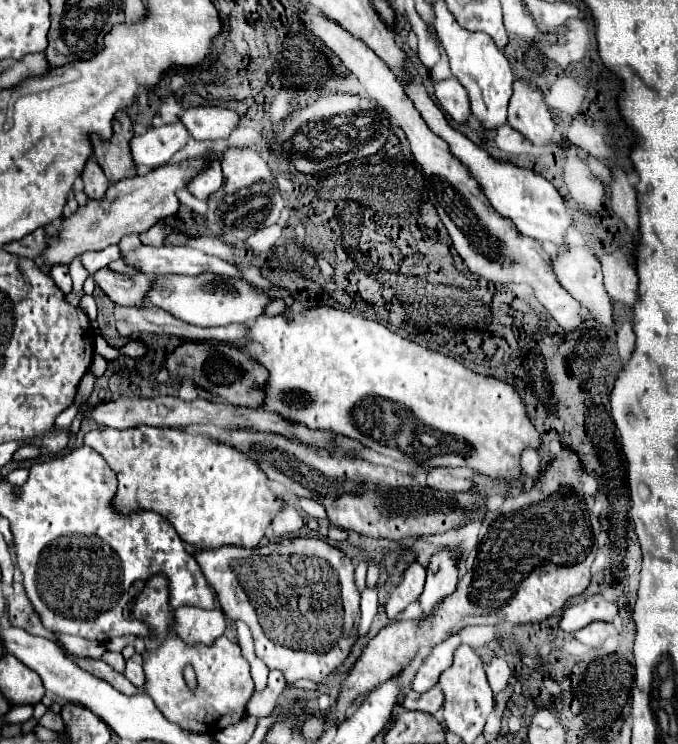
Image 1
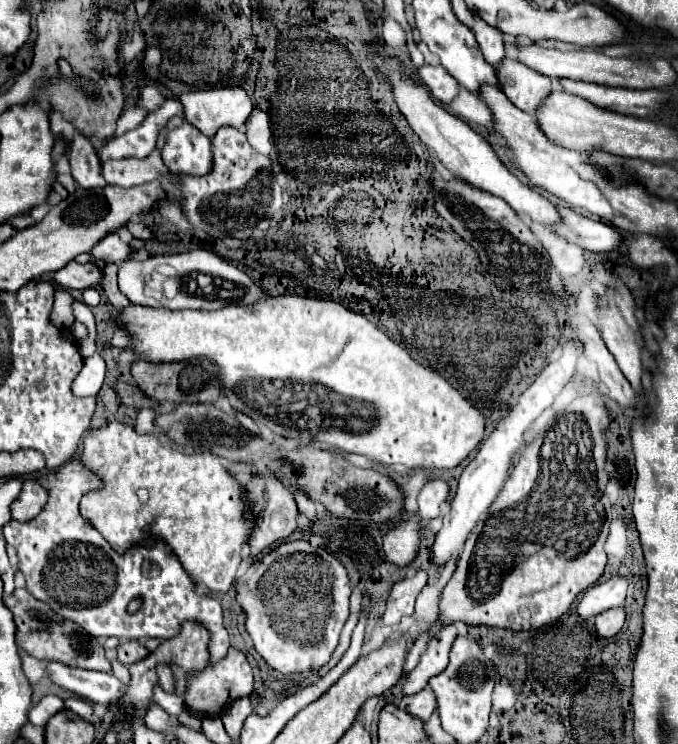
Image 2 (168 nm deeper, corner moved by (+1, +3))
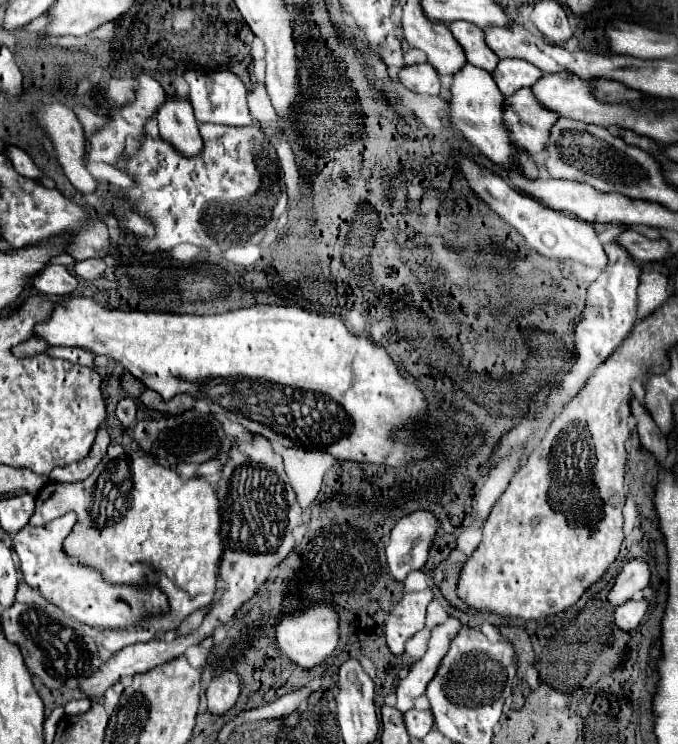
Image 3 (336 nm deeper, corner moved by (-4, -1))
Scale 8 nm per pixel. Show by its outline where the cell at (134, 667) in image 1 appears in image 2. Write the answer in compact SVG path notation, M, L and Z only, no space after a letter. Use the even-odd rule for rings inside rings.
M158 685L153 689L153 701L173 718L178 717L183 710L183 699L177 695L165 693Z

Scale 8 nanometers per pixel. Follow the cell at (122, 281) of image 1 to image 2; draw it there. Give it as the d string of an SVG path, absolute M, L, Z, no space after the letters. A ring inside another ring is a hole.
M70 261L66 267L52 273L52 281L64 289L88 289L100 285L102 271L94 263L80 265L76 261Z

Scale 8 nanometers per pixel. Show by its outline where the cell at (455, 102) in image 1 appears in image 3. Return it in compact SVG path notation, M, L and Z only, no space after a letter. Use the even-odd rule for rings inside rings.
M429 63L423 65L409 65L399 71L399 81L417 95L439 95L441 93L441 81L435 67Z

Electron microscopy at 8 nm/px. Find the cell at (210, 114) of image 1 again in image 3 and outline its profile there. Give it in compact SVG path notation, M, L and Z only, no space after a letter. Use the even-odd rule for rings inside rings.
M187 71L185 81L189 85L189 103L195 109L199 123L219 123L219 125L251 125L249 107L247 107L247 89L243 81L231 71Z

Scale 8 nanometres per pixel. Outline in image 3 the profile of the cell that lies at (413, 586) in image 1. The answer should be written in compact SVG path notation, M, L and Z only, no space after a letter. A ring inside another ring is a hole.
M425 589L419 593L405 593L403 599L395 605L385 625L385 639L395 655L403 653L405 641L423 629L425 609L431 603L431 599L433 599L433 591Z

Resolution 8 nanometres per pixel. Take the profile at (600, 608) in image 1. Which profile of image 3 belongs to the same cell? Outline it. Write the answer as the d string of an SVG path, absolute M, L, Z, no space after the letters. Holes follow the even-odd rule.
M635 559L625 563L623 571L617 575L615 585L607 593L607 603L611 607L619 607L639 595L649 585L649 567L645 561Z

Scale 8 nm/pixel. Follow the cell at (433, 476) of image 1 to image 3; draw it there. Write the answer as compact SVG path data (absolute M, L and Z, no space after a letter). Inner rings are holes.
M415 511L397 521L387 545L387 563L395 581L403 581L409 571L425 565L437 529L439 519L431 511Z

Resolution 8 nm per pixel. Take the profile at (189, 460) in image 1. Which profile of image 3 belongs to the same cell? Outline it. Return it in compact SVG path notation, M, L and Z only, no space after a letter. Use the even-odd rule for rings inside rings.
M111 443L107 455L97 465L97 469L83 481L77 483L57 483L49 481L43 491L35 497L35 513L29 519L29 525L45 525L47 521L57 519L59 515L75 511L77 525L65 541L65 551L81 563L87 563L103 573L109 583L157 583L169 597L171 613L163 619L151 619L147 627L135 627L135 631L105 631L103 647L109 651L119 651L127 645L139 641L151 641L155 631L177 629L179 621L193 613L199 607L207 607L217 591L219 579L219 561L223 557L223 537L221 537L221 505L217 497L217 487L213 487L203 477L181 479L175 469L165 469L151 455L139 455L127 445Z

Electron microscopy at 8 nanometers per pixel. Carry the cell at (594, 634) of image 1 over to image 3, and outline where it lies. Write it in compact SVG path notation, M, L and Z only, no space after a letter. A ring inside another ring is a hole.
M629 601L621 607L615 609L613 613L613 619L615 619L615 625L623 631L629 631L629 629L635 629L639 625L639 621L643 619L643 613L647 611L647 603L645 601Z

